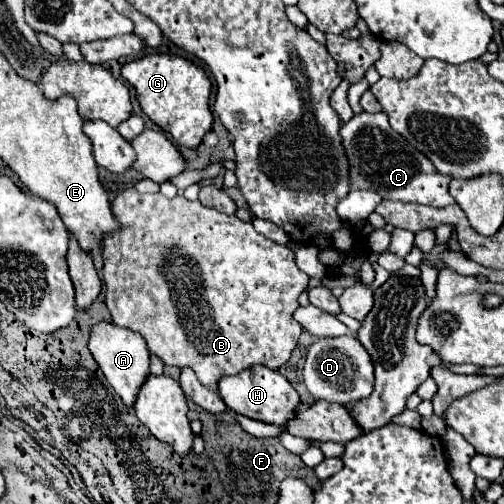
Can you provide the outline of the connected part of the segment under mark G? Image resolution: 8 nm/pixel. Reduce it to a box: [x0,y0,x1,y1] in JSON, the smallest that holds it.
[121,53,213,147]

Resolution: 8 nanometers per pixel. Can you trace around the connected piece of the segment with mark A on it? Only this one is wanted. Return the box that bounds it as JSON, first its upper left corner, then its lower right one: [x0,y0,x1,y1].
[89,321,151,409]

